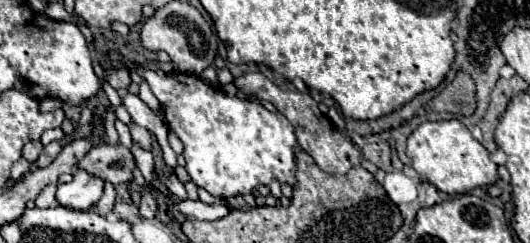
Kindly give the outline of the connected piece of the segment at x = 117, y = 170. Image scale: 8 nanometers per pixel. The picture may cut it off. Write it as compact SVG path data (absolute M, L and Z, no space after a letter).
M122 144L110 146L94 146L78 164L76 168L82 168L90 172L92 176L102 178L104 182L110 184L124 184L132 178L132 168L134 168L134 156L128 148Z

